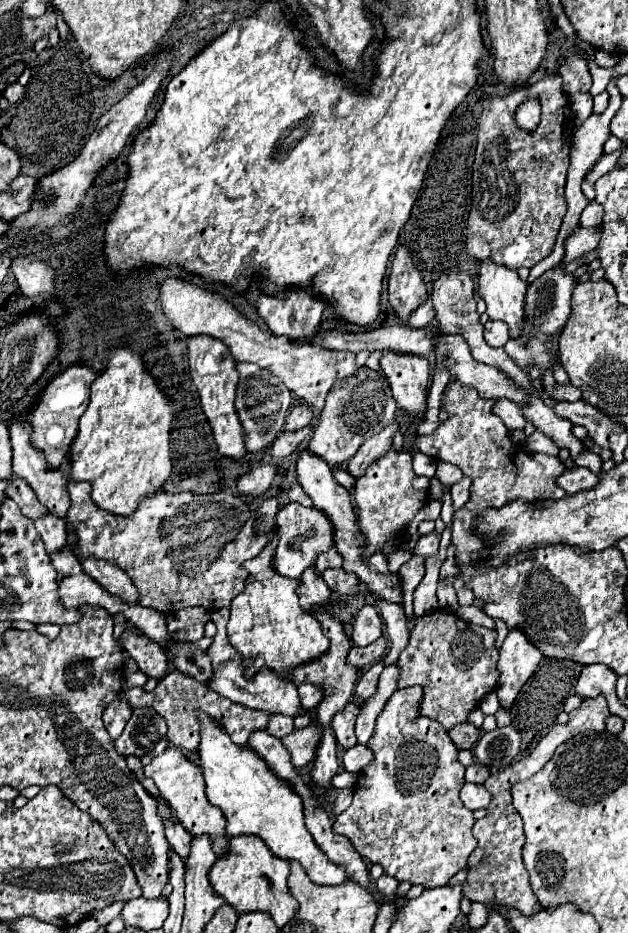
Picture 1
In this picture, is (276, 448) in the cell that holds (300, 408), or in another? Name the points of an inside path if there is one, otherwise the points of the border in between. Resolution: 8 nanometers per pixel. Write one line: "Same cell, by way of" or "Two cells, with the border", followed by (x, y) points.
Two cells, with the border (284, 430), (301, 430), (303, 427), (309, 426), (311, 423), (313, 423)

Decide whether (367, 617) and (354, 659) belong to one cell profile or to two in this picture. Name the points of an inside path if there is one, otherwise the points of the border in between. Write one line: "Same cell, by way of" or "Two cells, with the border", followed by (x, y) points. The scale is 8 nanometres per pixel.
Two cells, with the border (354, 644), (358, 645), (359, 647), (365, 647), (365, 645), (373, 643), (373, 641), (380, 639), (384, 635)

